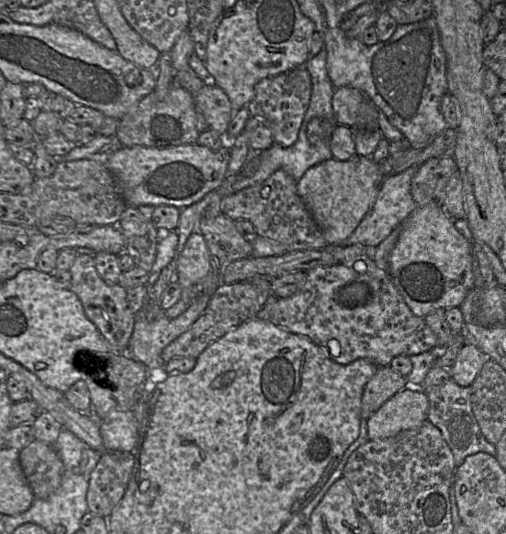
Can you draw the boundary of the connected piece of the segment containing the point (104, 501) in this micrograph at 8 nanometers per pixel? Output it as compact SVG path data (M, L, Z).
M104 451L90 475L86 497L89 511L108 518L124 496L133 468L131 452Z

